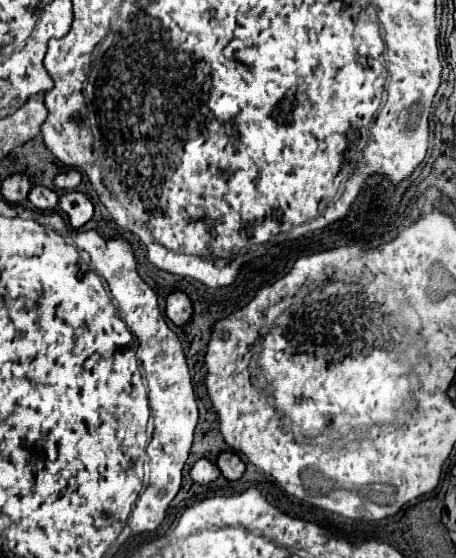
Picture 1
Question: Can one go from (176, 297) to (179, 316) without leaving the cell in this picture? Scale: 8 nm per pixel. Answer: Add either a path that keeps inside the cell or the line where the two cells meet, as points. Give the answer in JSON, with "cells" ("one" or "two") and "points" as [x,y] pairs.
{"cells":"one","points":[[171,310]]}

